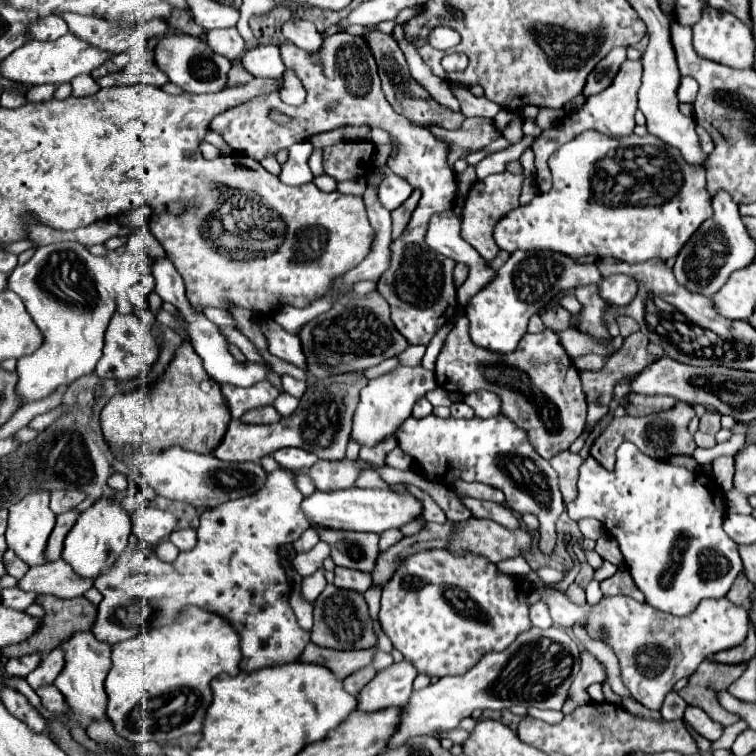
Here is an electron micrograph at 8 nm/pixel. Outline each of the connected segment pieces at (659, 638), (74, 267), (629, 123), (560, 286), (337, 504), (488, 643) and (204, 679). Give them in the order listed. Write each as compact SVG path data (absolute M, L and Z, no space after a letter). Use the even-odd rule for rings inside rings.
M534 571L520 579L530 587L530 591L540 591L540 599L548 605L550 617L556 625L572 627L578 623L586 629L590 639L610 645L620 663L622 683L630 689L634 699L654 711L662 705L666 693L672 691L676 681L690 677L702 659L740 645L748 631L748 611L730 603L726 597L704 599L690 615L674 617L626 595L602 597L598 605L576 605L564 591L542 583Z
M52 243L38 247L34 257L22 265L16 267L8 277L8 289L14 291L26 305L28 313L32 315L34 323L44 335L42 347L30 355L24 355L18 359L18 385L16 395L22 405L40 401L50 397L60 385L70 385L82 375L90 375L102 357L104 347L104 331L116 311L116 297L114 297L114 283L116 283L116 267L108 257L96 257L88 253L88 249L80 243Z
M626 59L622 63L622 67L620 67L620 73L614 77L614 83L608 89L604 89L598 95L588 97L586 103L578 111L570 113L558 125L554 125L552 129L546 129L540 137L536 137L536 141L532 145L532 151L536 155L536 169L538 169L536 183L538 183L542 193L550 191L550 187L552 187L552 177L550 177L550 169L548 169L546 161L560 145L564 145L566 141L574 139L576 135L580 135L586 129L598 129L602 133L616 135L616 137L630 135L634 131L634 125L636 125L634 123L634 113L638 109L638 89L640 89L640 85L642 85L642 61Z
M516 251L496 271L494 279L470 297L466 305L470 337L484 349L510 353L526 333L528 321L534 313L542 311L558 295L598 281L602 281L602 275L594 263L578 263L576 259L558 255L556 251Z
M363 470L356 480L355 486L342 491L322 493L314 491L310 497L302 501L302 509L308 521L332 529L346 529L346 531L372 531L382 533L388 529L400 529L406 523L414 521L422 515L422 501L410 493L394 493L392 489L384 489L389 485L373 470ZM378 488L378 489L360 489Z
M446 549L420 551L408 557L394 577L382 589L380 609L382 631L390 637L392 645L408 659L420 673L444 677L462 675L472 669L484 653L504 651L514 643L518 633L532 627L528 617L528 593L520 589L514 577L498 573L496 565L476 555L456 557Z
M188 607L176 623L140 633L128 641L112 645L112 667L104 679L104 691L108 695L106 717L114 731L130 743L162 743L178 739L182 735L200 733L206 709L212 703L210 681L220 673L240 673L240 647L238 635L226 619L216 613L208 613L198 607Z

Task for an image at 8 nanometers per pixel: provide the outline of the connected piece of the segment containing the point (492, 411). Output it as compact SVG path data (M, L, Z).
M474 391L464 395L464 401L474 409L476 417L494 417L500 413L500 399L492 391Z

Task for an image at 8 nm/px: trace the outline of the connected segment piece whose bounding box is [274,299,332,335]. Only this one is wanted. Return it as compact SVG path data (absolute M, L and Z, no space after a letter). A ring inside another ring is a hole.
M330 299L320 301L320 303L312 303L312 305L304 307L304 309L280 307L278 315L274 315L274 321L276 321L278 325L282 325L286 331L290 331L292 335L298 335L300 327L302 327L306 321L314 319L318 313L324 313L324 311L330 309L330 307L332 307L332 301L330 301Z

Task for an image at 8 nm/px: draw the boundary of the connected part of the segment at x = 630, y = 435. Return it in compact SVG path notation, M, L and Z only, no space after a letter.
M678 401L672 409L656 413L656 415L648 415L648 417L630 417L630 415L624 415L624 417L612 419L608 423L608 427L596 437L596 441L594 441L592 449L590 449L590 455L600 465L604 465L608 471L614 469L616 449L624 441L634 443L642 453L646 453L646 455L650 455L654 459L664 459L668 453L674 453L674 455L692 455L692 451L696 449L694 441L690 441L690 431L688 431L688 423L690 423L692 417L694 417L694 409L688 403Z

